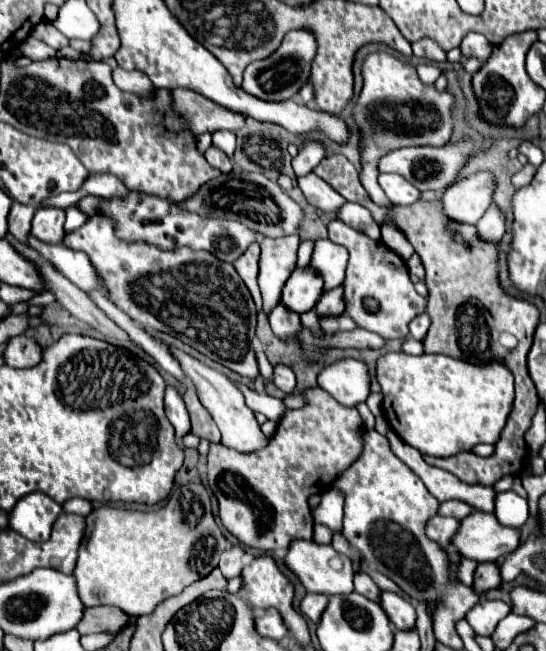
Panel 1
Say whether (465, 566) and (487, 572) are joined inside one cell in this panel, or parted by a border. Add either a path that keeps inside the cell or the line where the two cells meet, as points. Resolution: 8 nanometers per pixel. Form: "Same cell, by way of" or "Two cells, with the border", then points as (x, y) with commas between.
Two cells, with the border (472, 587), (474, 582), (474, 573), (477, 569), (478, 563)

